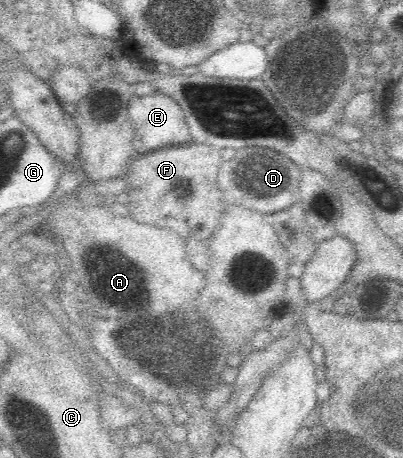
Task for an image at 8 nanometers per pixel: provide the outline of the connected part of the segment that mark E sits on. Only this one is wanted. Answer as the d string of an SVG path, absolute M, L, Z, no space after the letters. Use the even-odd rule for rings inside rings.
M152 93L146 97L134 95L129 101L128 116L132 119L132 125L136 131L134 147L138 153L148 153L166 145L180 145L188 141L188 125L182 119L184 117L182 107L164 93Z

